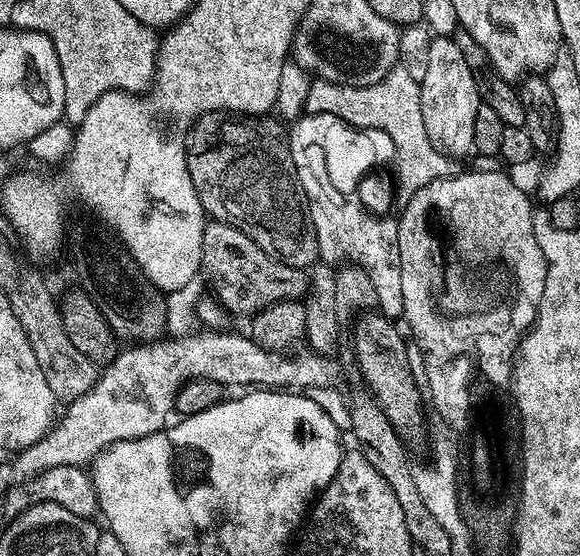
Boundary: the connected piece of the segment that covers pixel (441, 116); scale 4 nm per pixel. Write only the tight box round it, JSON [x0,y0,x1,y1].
[420,36,482,160]

